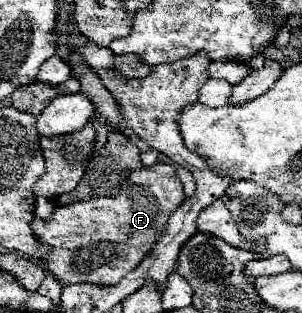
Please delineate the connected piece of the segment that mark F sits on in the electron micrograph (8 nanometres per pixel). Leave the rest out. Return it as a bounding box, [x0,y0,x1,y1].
[33,160,185,286]

